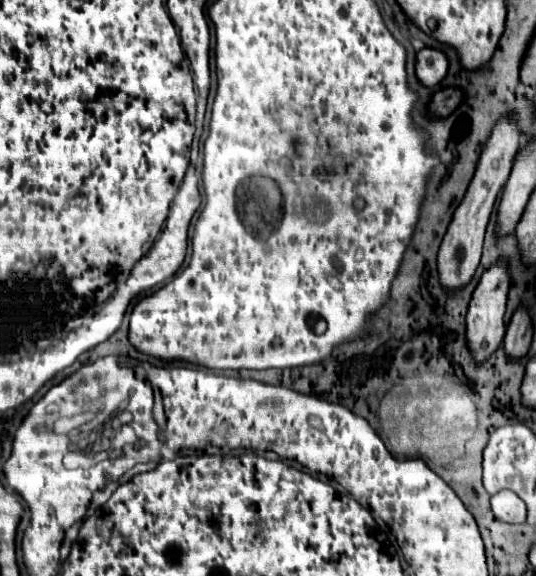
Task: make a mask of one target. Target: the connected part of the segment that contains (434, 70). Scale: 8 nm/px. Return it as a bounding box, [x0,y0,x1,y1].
[416,48,448,88]

